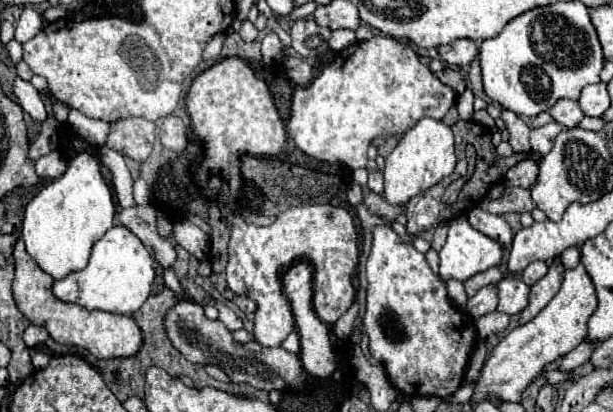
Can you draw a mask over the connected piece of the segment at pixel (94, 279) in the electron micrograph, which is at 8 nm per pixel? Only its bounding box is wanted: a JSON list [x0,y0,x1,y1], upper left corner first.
[53,226,153,314]

